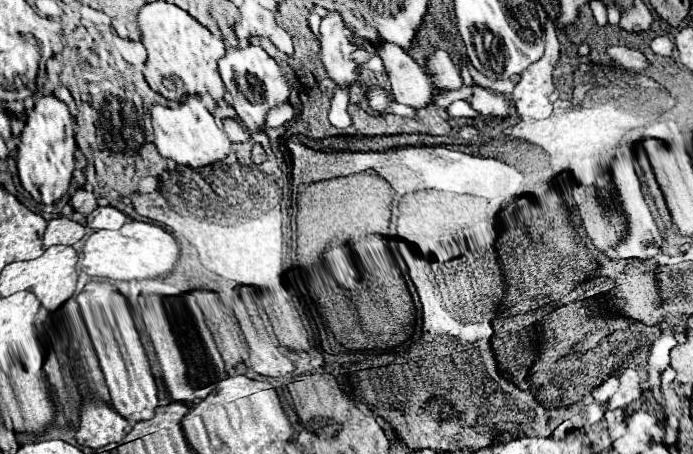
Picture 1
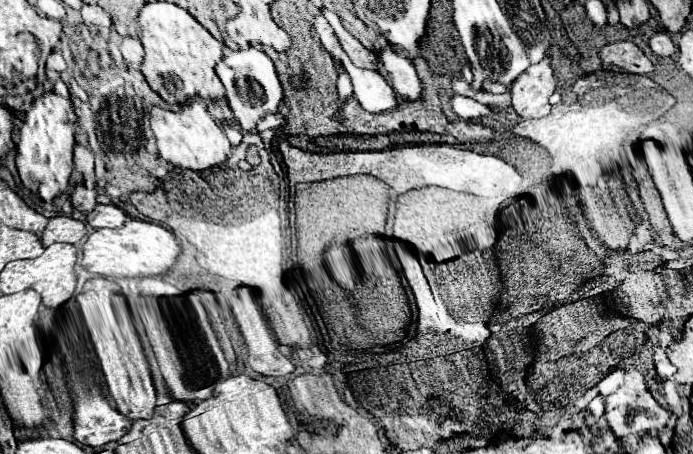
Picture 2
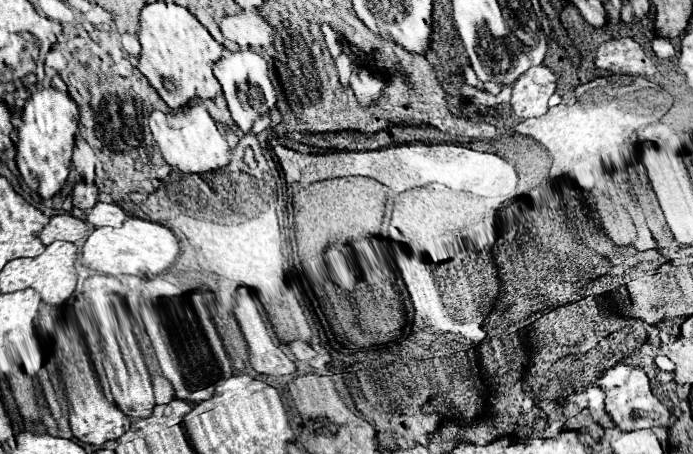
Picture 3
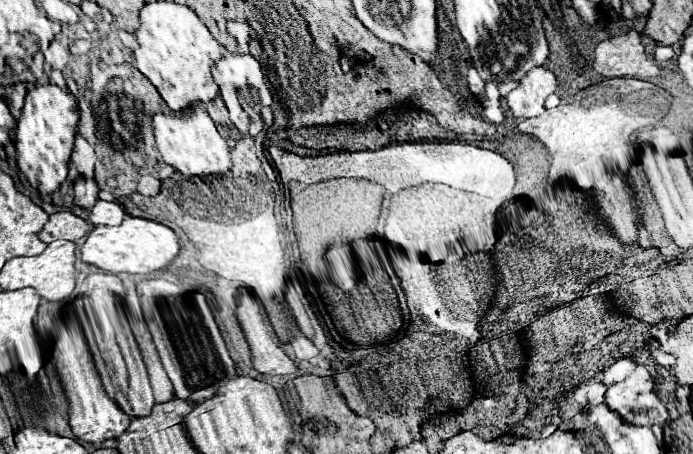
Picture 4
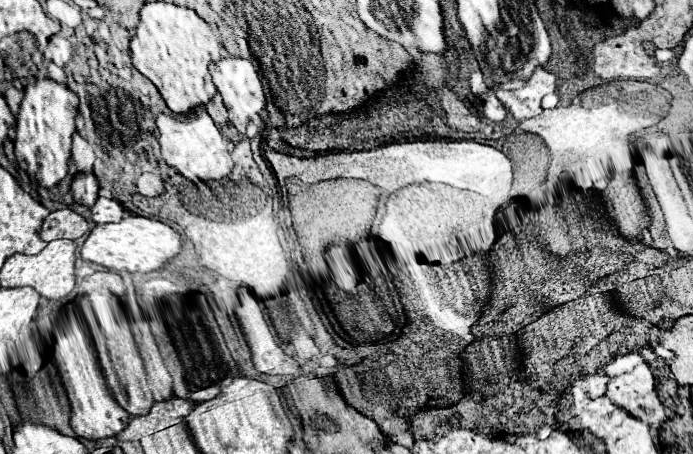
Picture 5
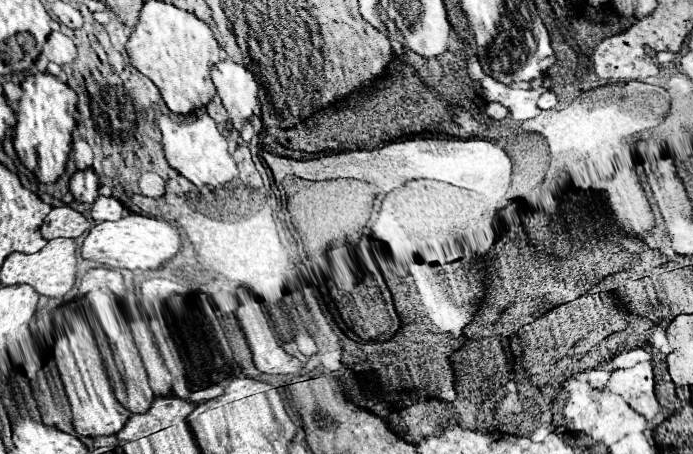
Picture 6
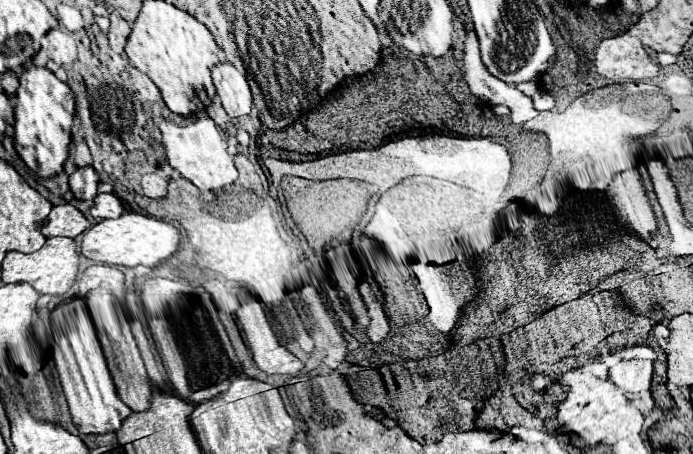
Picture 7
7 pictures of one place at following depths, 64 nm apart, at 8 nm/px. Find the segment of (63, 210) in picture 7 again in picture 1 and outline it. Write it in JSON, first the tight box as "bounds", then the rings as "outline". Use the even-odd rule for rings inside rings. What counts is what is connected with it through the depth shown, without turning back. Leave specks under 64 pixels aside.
{"bounds":[44,216,84,248],"outline":[[[66,216],[54,218],[48,222],[48,228],[44,232],[44,248],[64,244],[64,246],[74,246],[84,238],[84,226],[78,222],[68,220]]]}

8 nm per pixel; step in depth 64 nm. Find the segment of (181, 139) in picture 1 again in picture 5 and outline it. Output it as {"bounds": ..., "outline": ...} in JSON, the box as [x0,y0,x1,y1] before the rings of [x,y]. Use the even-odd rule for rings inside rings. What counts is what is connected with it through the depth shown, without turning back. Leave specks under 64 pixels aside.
{"bounds":[156,106,232,180],"outline":[[[204,106],[194,108],[190,114],[176,118],[160,114],[156,118],[156,126],[160,130],[160,148],[162,158],[168,166],[176,168],[188,180],[220,180],[232,172],[232,158],[228,152],[226,138],[218,132],[212,118],[208,116]]]}

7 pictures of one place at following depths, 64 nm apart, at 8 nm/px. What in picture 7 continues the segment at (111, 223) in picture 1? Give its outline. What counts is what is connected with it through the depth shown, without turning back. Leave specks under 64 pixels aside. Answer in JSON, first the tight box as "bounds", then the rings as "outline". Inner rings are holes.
{"bounds":[90,194,124,218],"outline":[[[98,194],[94,198],[94,204],[90,208],[90,214],[94,218],[120,218],[124,212],[122,202],[114,194]]]}

